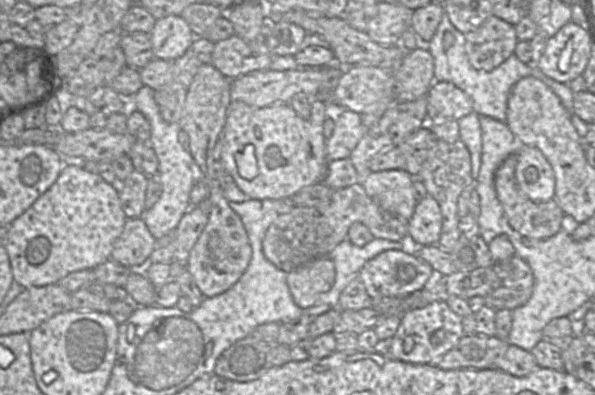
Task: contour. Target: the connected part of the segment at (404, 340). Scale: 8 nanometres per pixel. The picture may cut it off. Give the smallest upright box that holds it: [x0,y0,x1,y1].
[377,301,464,364]

